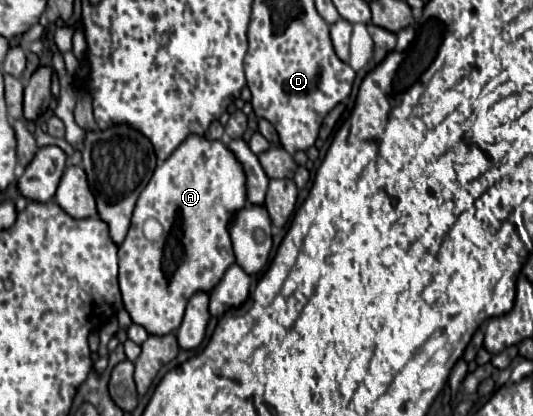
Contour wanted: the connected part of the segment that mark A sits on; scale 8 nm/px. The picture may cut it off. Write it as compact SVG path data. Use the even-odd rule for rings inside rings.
M189 136L163 164L157 166L153 178L141 192L129 234L119 246L119 288L125 310L135 324L141 324L149 334L163 336L175 332L181 326L187 300L195 292L209 292L223 278L225 270L235 264L227 222L233 212L245 206L245 174L241 164L233 158L229 148L219 140L207 140L205 136ZM147 218L157 218L163 224L163 238L159 242L145 240L141 226Z

